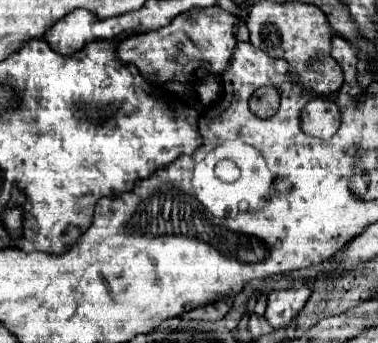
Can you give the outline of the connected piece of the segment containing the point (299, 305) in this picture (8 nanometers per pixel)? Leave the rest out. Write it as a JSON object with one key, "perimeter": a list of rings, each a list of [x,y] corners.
{"perimeter":[[[293,283],[293,287],[287,289],[275,289],[269,293],[265,319],[273,327],[281,327],[283,323],[289,323],[307,303],[311,297],[311,289],[303,283]]]}

